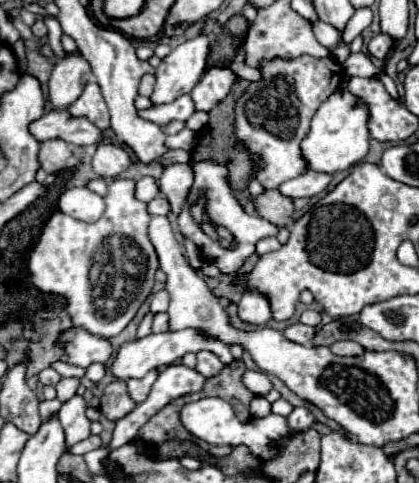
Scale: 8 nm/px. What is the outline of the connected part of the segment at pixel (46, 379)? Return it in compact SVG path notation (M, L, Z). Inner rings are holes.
M45 368L41 374L39 374L39 382L43 386L57 386L57 382L61 380L61 376L53 370L53 368Z

